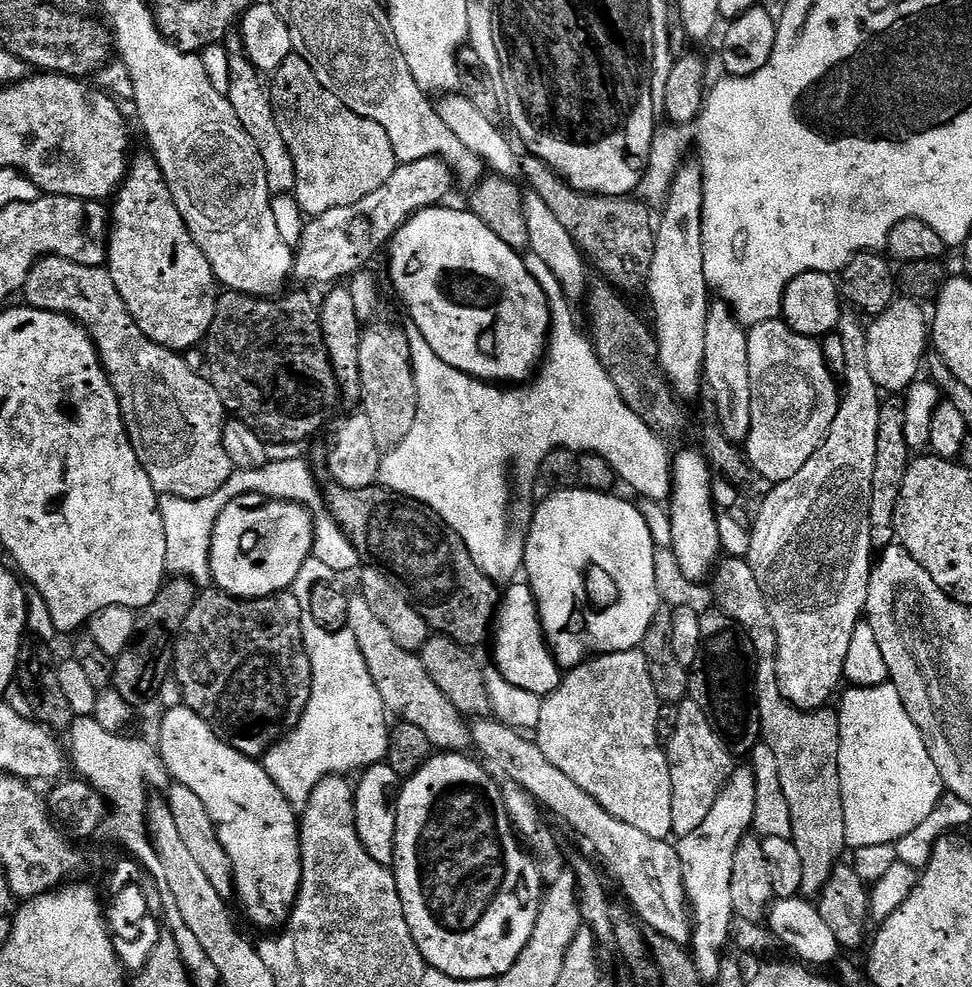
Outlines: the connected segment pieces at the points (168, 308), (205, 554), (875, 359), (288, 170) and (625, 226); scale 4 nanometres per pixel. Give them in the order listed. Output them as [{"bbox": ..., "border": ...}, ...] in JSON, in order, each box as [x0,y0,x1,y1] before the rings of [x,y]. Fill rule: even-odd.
[{"bbox":[106,151,218,354],"border":[[[151,151],[131,157],[128,174],[111,201],[106,267],[146,338],[183,354],[207,337],[216,317],[218,281],[206,254],[186,230]]]},{"bbox":[159,459,362,586],"border":[[[273,459],[258,470],[233,471],[230,479],[222,486],[222,490],[206,498],[187,500],[177,496],[159,497],[162,526],[166,530],[166,566],[173,577],[191,580],[197,586],[207,585],[211,581],[210,550],[214,526],[226,505],[240,496],[249,494],[269,500],[285,500],[291,504],[300,504],[311,512],[314,533],[312,556],[321,564],[321,569],[343,574],[352,571],[355,573],[361,567],[362,561],[358,550],[354,550],[350,538],[346,538],[338,522],[334,522],[328,503],[324,501],[321,485],[316,485],[316,476],[312,473],[311,466],[304,460]]]},{"bbox":[866,298,930,393],"border":[[[897,298],[892,301],[891,306],[882,315],[875,317],[867,325],[866,363],[870,366],[870,378],[874,378],[874,382],[880,387],[881,393],[903,393],[911,384],[916,383],[921,375],[922,365],[925,363],[926,353],[930,348],[930,320],[927,315],[924,317],[924,312],[920,308],[923,307],[915,300]]]},{"bbox":[226,35,295,196],"border":[[[229,35],[226,47],[230,58],[230,86],[226,95],[230,106],[234,106],[234,114],[242,126],[242,130],[246,130],[246,134],[250,134],[254,146],[258,146],[258,154],[262,154],[262,166],[266,166],[266,186],[270,186],[273,196],[295,193],[294,162],[275,121],[275,110],[272,108],[272,100],[269,96],[269,85],[261,72],[248,60],[247,54],[244,53],[244,41],[240,39],[239,35]]]},{"bbox":[522,154,656,293],"border":[[[528,154],[522,160],[522,180],[525,180],[529,185],[527,186],[531,191],[538,194],[538,198],[542,198],[542,202],[546,202],[546,206],[550,206],[550,211],[554,213],[554,218],[558,218],[558,222],[562,222],[562,226],[566,226],[566,230],[570,234],[570,238],[574,238],[574,242],[580,247],[584,255],[585,261],[593,269],[597,268],[599,275],[607,280],[613,288],[623,290],[625,293],[636,292],[645,287],[648,282],[648,275],[650,274],[650,262],[654,262],[654,246],[656,245],[656,228],[654,227],[654,216],[651,216],[649,205],[643,199],[633,198],[632,196],[591,196],[588,192],[579,192],[576,188],[571,188],[562,177],[556,175],[556,171],[552,169],[546,162],[542,162],[542,158]]]}]

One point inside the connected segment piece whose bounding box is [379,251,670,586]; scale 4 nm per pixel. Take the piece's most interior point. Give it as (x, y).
(468, 433)

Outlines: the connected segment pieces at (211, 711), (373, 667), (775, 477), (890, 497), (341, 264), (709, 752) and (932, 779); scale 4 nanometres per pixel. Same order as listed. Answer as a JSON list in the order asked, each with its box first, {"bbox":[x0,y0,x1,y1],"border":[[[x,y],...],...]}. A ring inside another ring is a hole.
[{"bbox":[174,590,312,758],"border":[[[211,590],[212,592],[201,591],[197,595],[194,606],[190,614],[186,614],[186,622],[182,626],[179,638],[176,639],[176,654],[174,657],[174,677],[181,686],[183,696],[183,707],[194,710],[222,742],[226,742],[234,750],[253,758],[267,757],[268,753],[279,740],[284,739],[293,728],[298,726],[306,706],[310,702],[312,693],[312,663],[308,657],[308,646],[302,634],[302,618],[304,617],[304,608],[301,604],[301,597],[295,596],[295,591],[285,590],[276,592],[273,596],[263,596],[257,600],[238,600],[235,596],[228,596],[225,592]]]},{"bbox":[347,594,473,753],"border":[[[363,594],[348,596],[348,626],[347,631],[358,638],[358,650],[362,658],[366,658],[366,666],[370,670],[370,678],[374,678],[374,686],[378,686],[378,694],[382,694],[384,707],[397,721],[418,726],[422,734],[426,734],[429,745],[440,752],[467,753],[473,747],[472,731],[465,717],[434,686],[430,674],[426,674],[426,666],[422,666],[419,655],[415,652],[402,650],[398,642],[390,635],[390,630],[382,626],[382,621],[375,616],[374,610],[366,606]]]},{"bbox":[746,319,841,486],"border":[[[783,319],[767,320],[751,325],[747,329],[748,349],[750,350],[750,390],[752,405],[750,414],[750,434],[746,441],[746,459],[751,471],[765,476],[769,485],[775,486],[794,478],[810,458],[826,442],[830,426],[840,409],[841,389],[837,377],[826,366],[826,358],[820,349],[820,340],[803,336],[793,330]]]},{"bbox":[870,398,910,550],"border":[[[888,398],[880,405],[878,414],[878,450],[874,450],[874,482],[870,486],[870,530],[873,549],[883,550],[893,543],[894,506],[902,494],[902,482],[910,463],[910,449],[906,446],[906,414],[899,399]]]},{"bbox":[292,156,454,286],"border":[[[431,156],[430,158],[424,158],[418,162],[410,162],[409,164],[397,163],[394,174],[390,174],[390,178],[386,178],[386,183],[382,186],[378,186],[378,190],[373,190],[372,193],[366,194],[366,198],[361,198],[358,202],[350,202],[350,206],[337,206],[335,210],[326,210],[326,214],[321,216],[311,217],[305,223],[304,233],[300,235],[300,243],[295,245],[294,248],[294,263],[292,266],[292,275],[298,281],[301,280],[302,283],[308,284],[328,284],[327,286],[336,286],[341,282],[347,281],[349,278],[356,275],[357,272],[365,271],[369,266],[368,263],[375,258],[376,255],[381,255],[381,252],[392,242],[392,235],[404,225],[407,220],[410,219],[414,214],[418,214],[423,210],[423,208],[434,208],[445,203],[444,200],[448,195],[451,194],[452,188],[454,189],[454,177],[451,168],[444,163],[443,160],[438,156]]]},{"bbox":[666,699,734,838],"border":[[[685,699],[679,705],[678,711],[680,713],[675,713],[674,716],[674,738],[666,746],[674,810],[672,836],[676,838],[691,834],[698,830],[698,826],[702,826],[706,814],[710,814],[718,794],[734,771],[733,757],[697,704],[693,700]]]},{"bbox":[838,682,942,850],"border":[[[885,682],[874,688],[848,686],[839,697],[840,708],[840,749],[838,750],[838,774],[842,786],[842,806],[846,814],[846,842],[848,848],[855,850],[866,846],[880,846],[882,843],[895,844],[921,825],[930,812],[939,804],[942,797],[942,785],[938,766],[926,750],[926,742],[914,726],[914,718],[906,714],[898,690]]]}]

